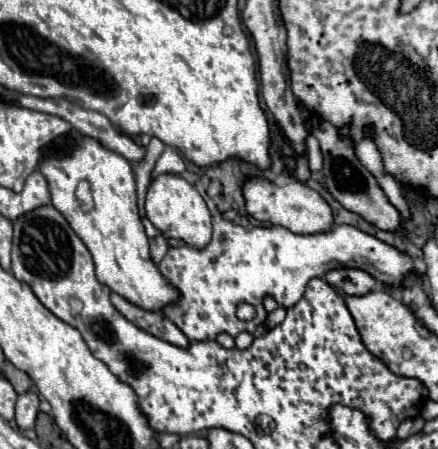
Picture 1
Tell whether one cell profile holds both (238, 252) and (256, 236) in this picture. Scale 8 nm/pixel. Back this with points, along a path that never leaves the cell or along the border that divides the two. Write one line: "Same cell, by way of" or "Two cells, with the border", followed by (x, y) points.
Same cell, by way of (241, 238)

